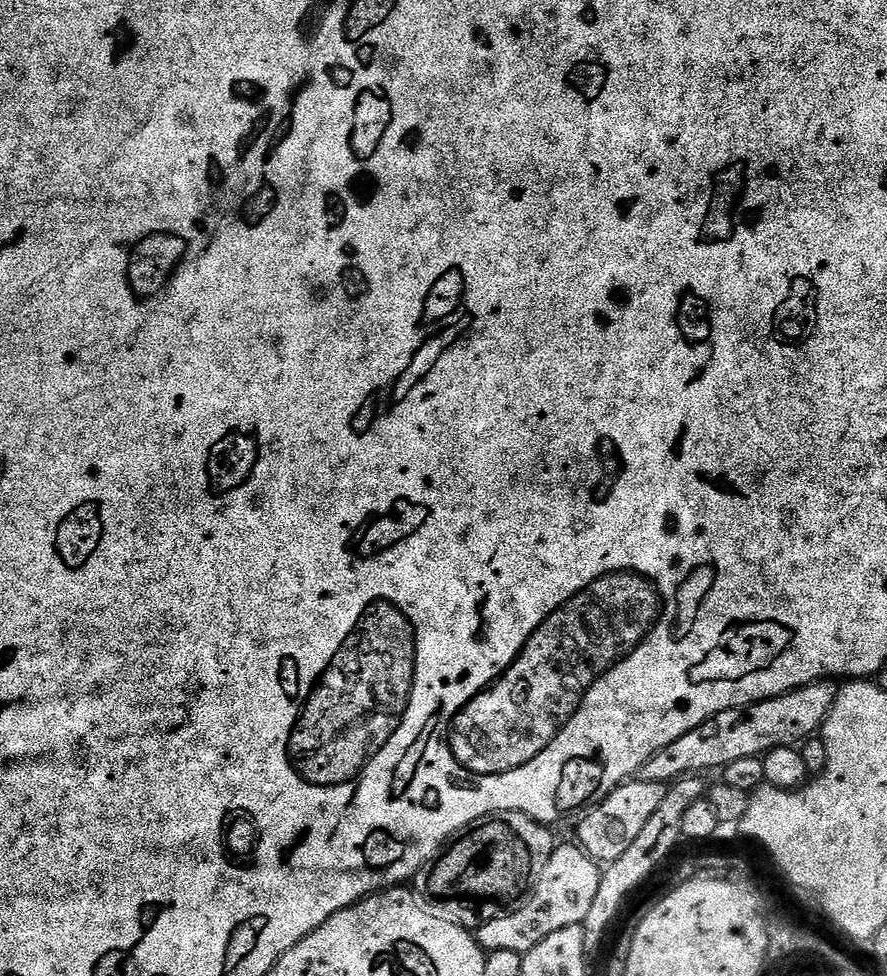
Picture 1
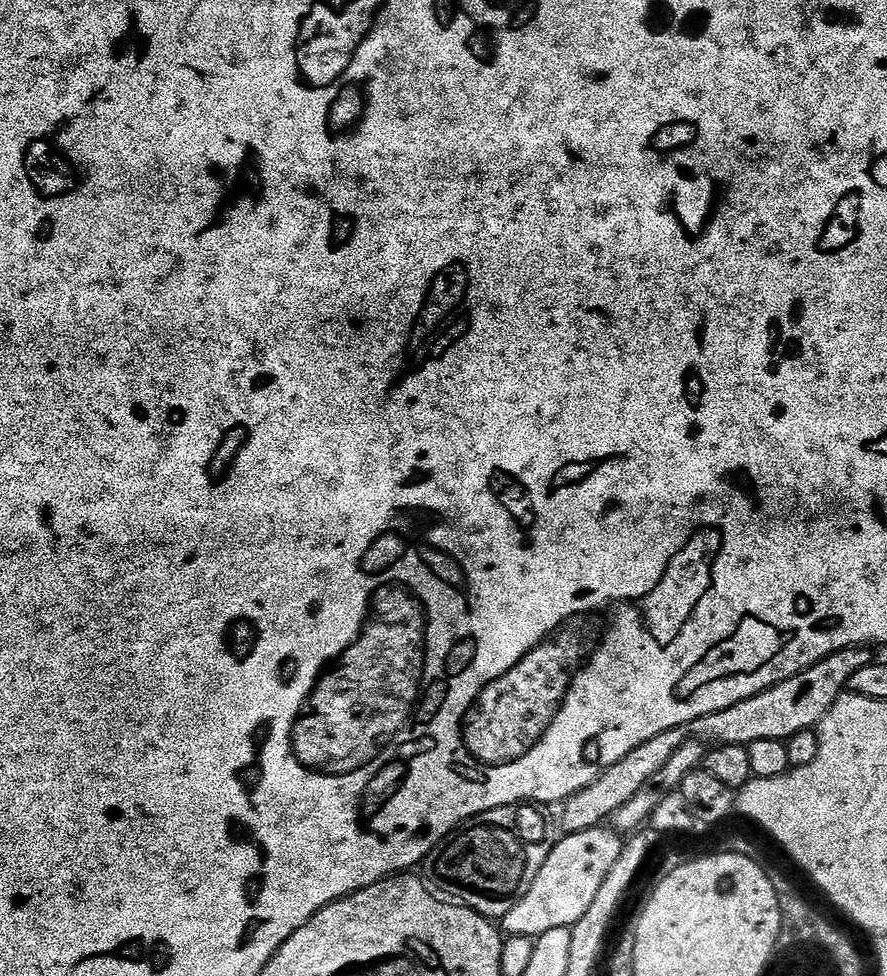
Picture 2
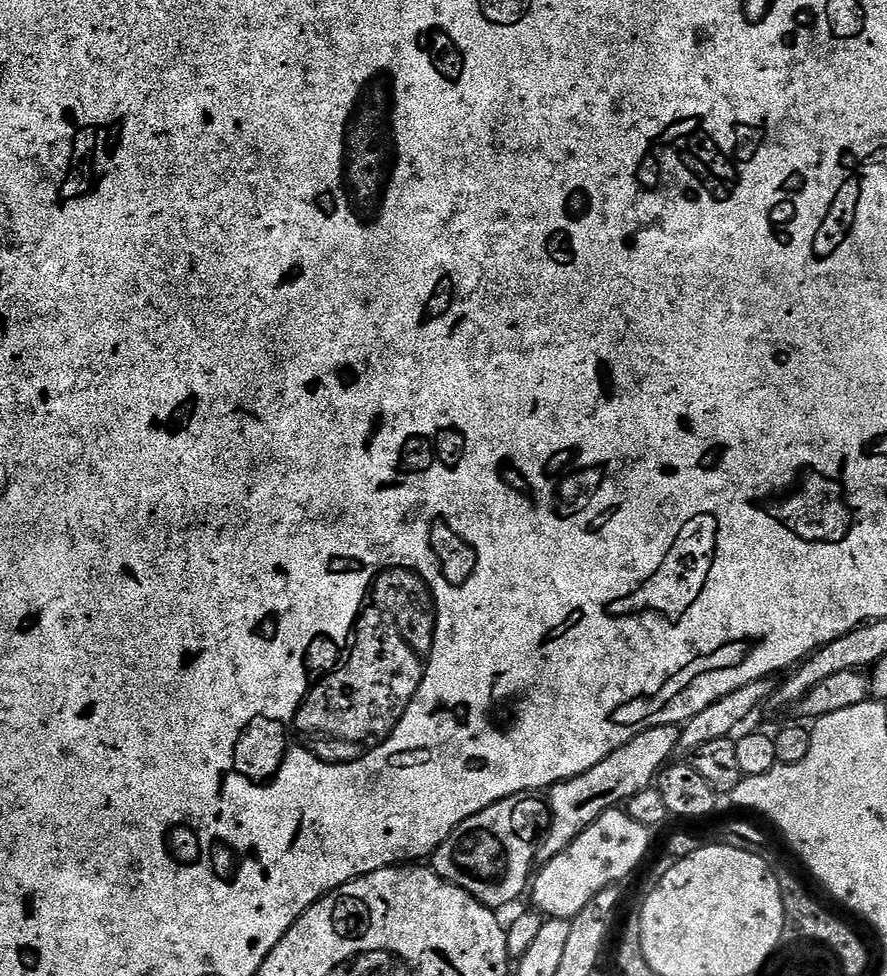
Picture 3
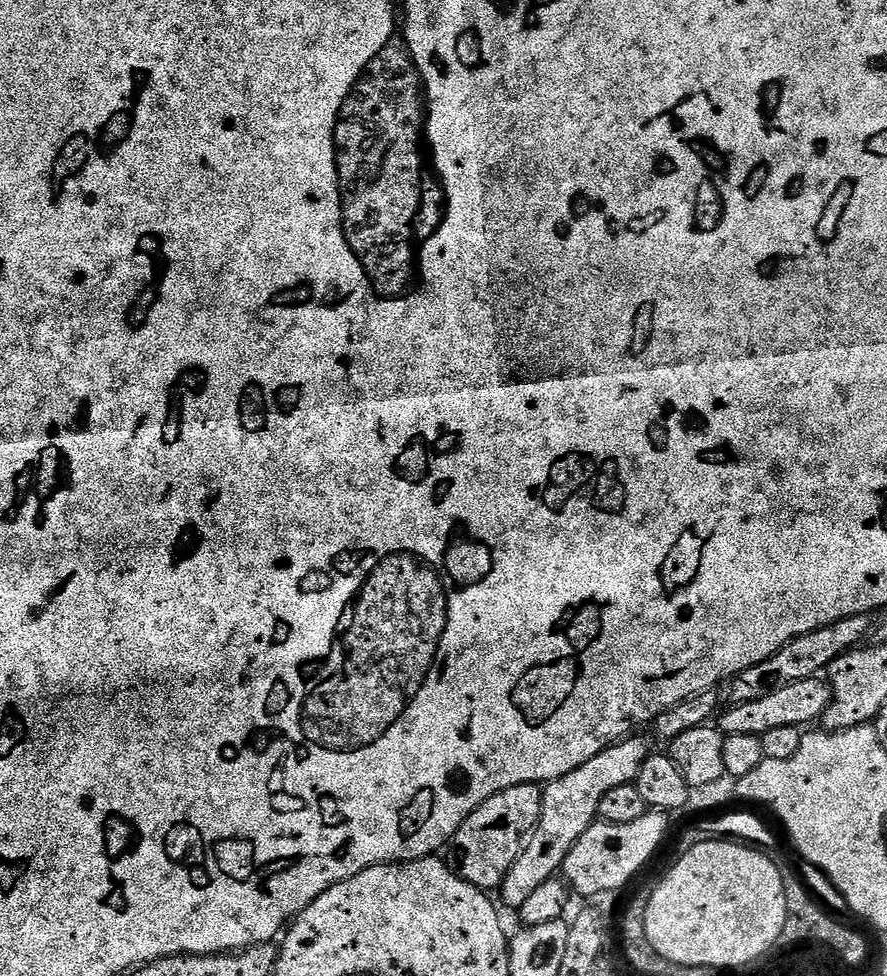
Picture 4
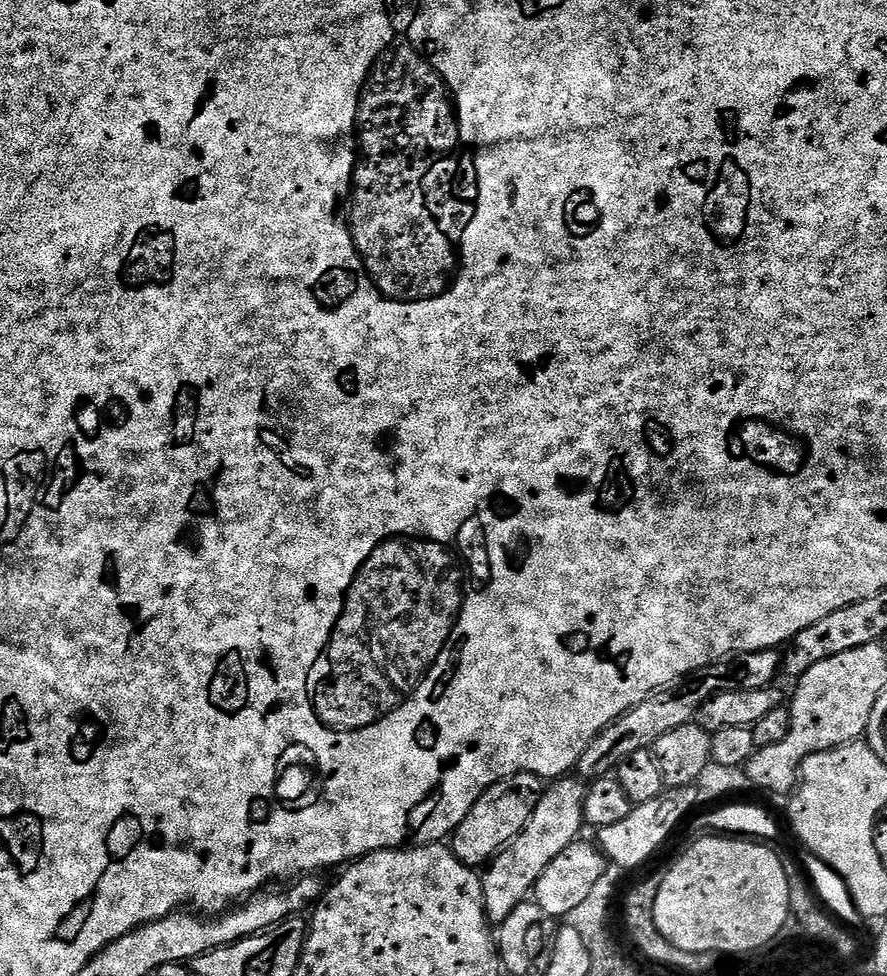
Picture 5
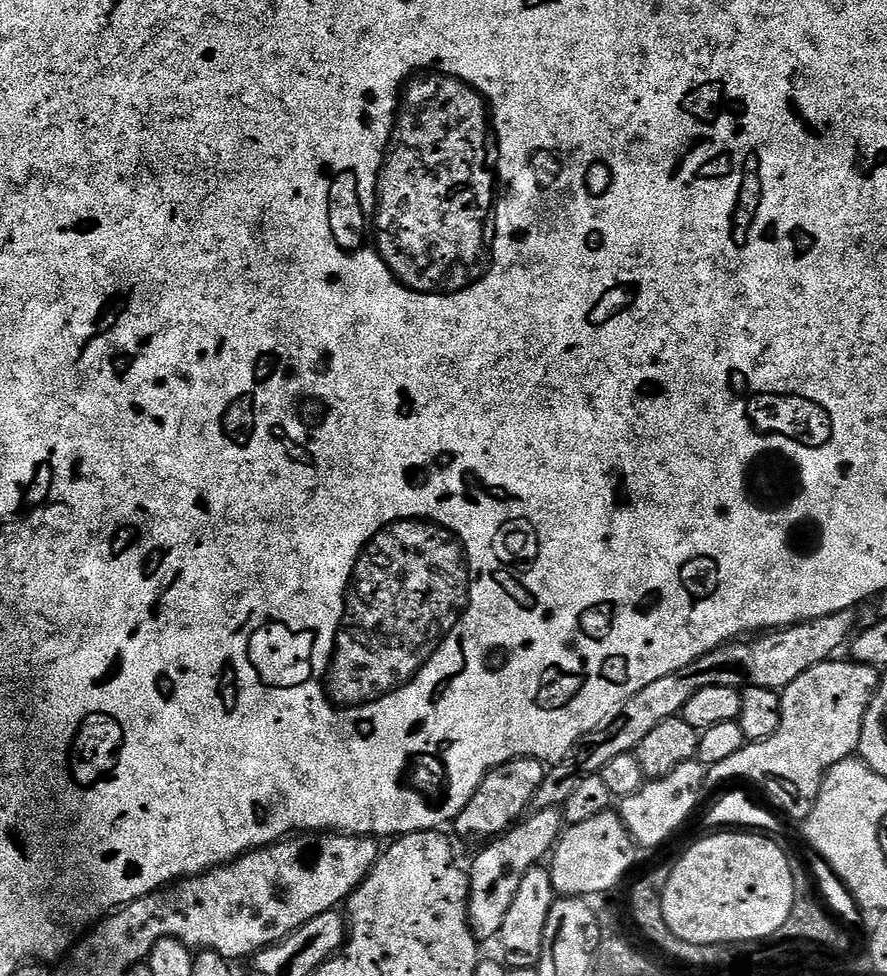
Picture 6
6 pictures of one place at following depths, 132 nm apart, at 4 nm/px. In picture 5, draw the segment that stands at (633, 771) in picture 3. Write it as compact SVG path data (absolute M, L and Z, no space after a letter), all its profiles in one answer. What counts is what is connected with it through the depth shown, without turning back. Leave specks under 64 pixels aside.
M579 778L553 779L544 789L542 802L538 802L538 806L534 806L534 814L530 818L526 830L522 830L522 834L518 834L518 838L514 838L514 842L510 842L496 857L488 861L480 881L484 895L484 909L488 911L488 919L493 925L504 924L506 918L510 918L510 914L514 914L514 910L518 910L518 906L533 895L538 878L542 878L542 870L546 870L546 866L550 866L550 862L554 862L554 858L558 858L558 854L562 854L562 850L566 850L566 846L575 844L577 840L581 839L583 832L580 831L585 831L586 828L584 803L587 793L585 781Z

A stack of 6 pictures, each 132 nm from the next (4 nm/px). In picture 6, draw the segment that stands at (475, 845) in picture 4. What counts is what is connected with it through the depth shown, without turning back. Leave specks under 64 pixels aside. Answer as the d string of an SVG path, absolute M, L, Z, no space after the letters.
M518 758L490 770L486 778L482 778L474 798L470 798L470 802L466 802L464 809L456 815L454 829L456 828L457 834L495 838L507 832L533 807L545 775L545 761L534 758Z

